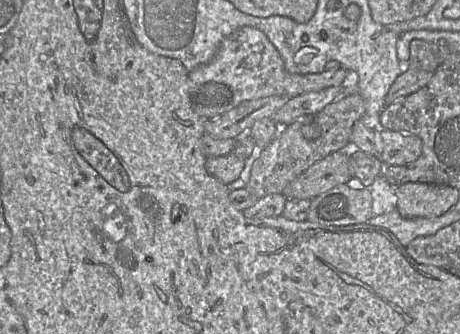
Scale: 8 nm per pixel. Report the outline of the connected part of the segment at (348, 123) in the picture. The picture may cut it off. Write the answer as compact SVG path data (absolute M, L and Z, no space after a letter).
M359 92L343 96L326 105L318 113L308 116L320 126L320 136L306 139L301 133L304 123L294 122L281 127L275 138L262 147L259 157L254 161L246 188L257 198L269 194L282 193L284 188L307 170L310 166L331 153L350 146L350 136L355 122L365 115L365 103Z

